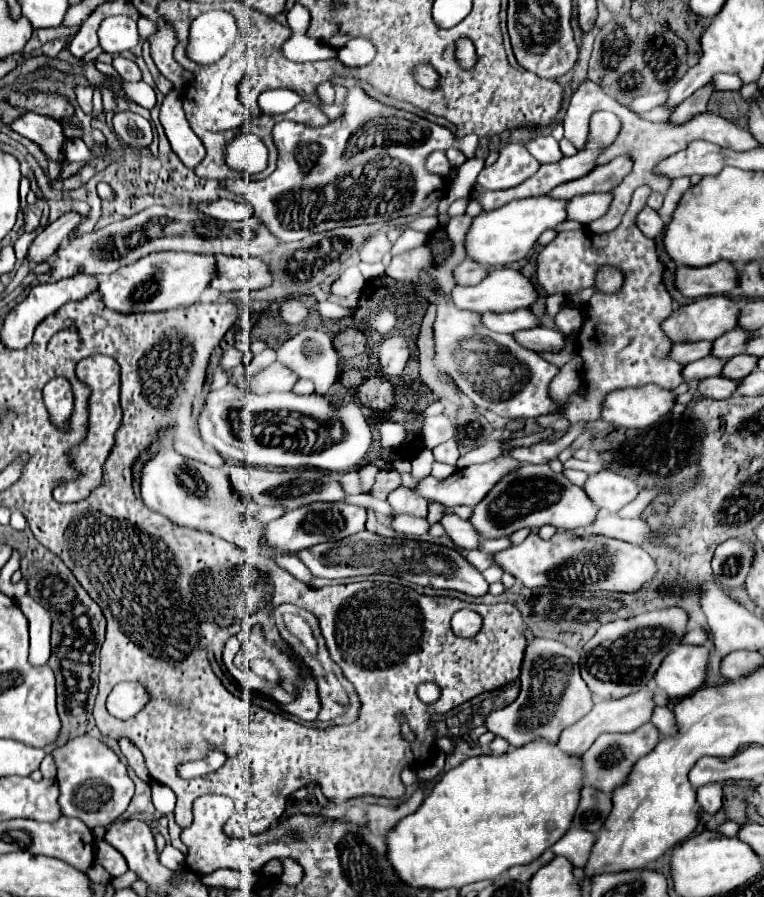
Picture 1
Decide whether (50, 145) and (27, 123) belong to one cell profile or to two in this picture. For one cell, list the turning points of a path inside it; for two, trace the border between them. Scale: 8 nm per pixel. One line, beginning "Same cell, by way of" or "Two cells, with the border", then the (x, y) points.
Same cell, by way of (37, 137)

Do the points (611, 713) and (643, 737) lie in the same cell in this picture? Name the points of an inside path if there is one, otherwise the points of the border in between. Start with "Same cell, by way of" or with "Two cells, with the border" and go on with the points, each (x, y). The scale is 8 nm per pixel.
Two cells, with the border (581, 755), (584, 755), (585, 751), (588, 751), (590, 746), (602, 734), (631, 732), (651, 721)

